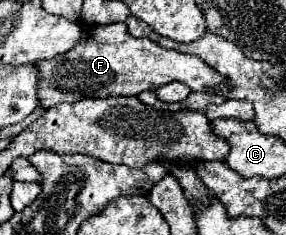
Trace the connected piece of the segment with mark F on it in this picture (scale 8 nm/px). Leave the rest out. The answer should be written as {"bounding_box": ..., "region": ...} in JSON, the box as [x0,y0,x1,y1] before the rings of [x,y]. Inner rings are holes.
{"bounding_box":[35,24,227,108],"region":[[[125,24],[93,26],[83,32],[73,50],[45,62],[35,62],[35,68],[39,70],[37,98],[41,108],[51,108],[61,102],[77,102],[87,96],[137,96],[143,90],[157,90],[175,80],[187,84],[193,92],[227,84],[225,78],[209,68],[201,58],[177,50],[165,50],[149,38],[133,38]]]}

